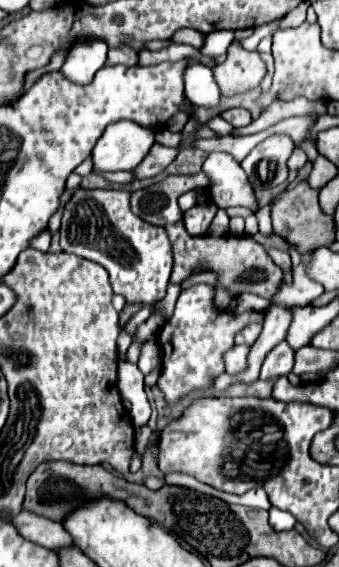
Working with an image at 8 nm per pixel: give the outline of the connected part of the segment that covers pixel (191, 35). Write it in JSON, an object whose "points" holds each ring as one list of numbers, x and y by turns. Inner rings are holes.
{"points":[[180,28,174,32,174,36,170,38,172,44,190,44,194,48,198,48,198,32,192,28]]}

